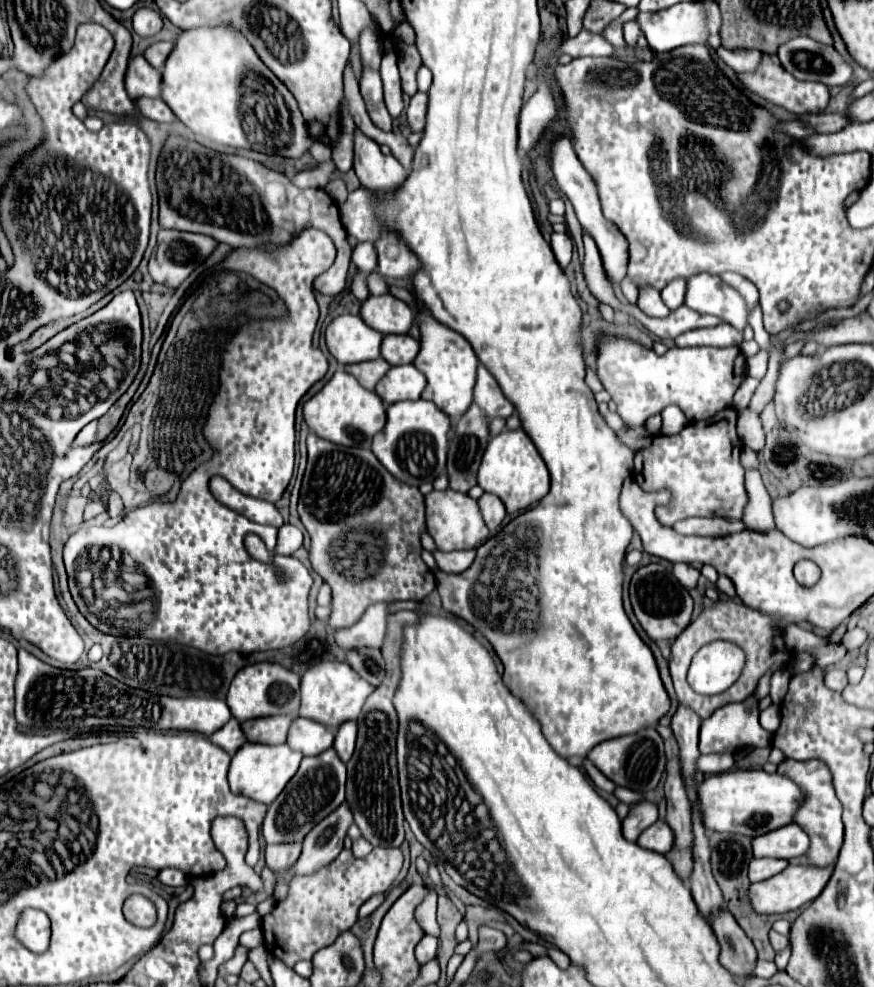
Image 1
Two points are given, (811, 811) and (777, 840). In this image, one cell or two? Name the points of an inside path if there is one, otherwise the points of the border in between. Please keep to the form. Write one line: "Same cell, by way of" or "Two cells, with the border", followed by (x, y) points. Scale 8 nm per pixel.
Two cells, with the border (789, 860), (802, 858), (802, 855), (809, 851), (811, 843), (808, 833), (798, 823), (794, 822)

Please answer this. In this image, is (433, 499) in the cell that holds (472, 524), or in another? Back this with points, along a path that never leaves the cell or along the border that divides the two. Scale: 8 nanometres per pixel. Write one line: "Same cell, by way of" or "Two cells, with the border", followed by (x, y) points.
Same cell, by way of (472, 521)

